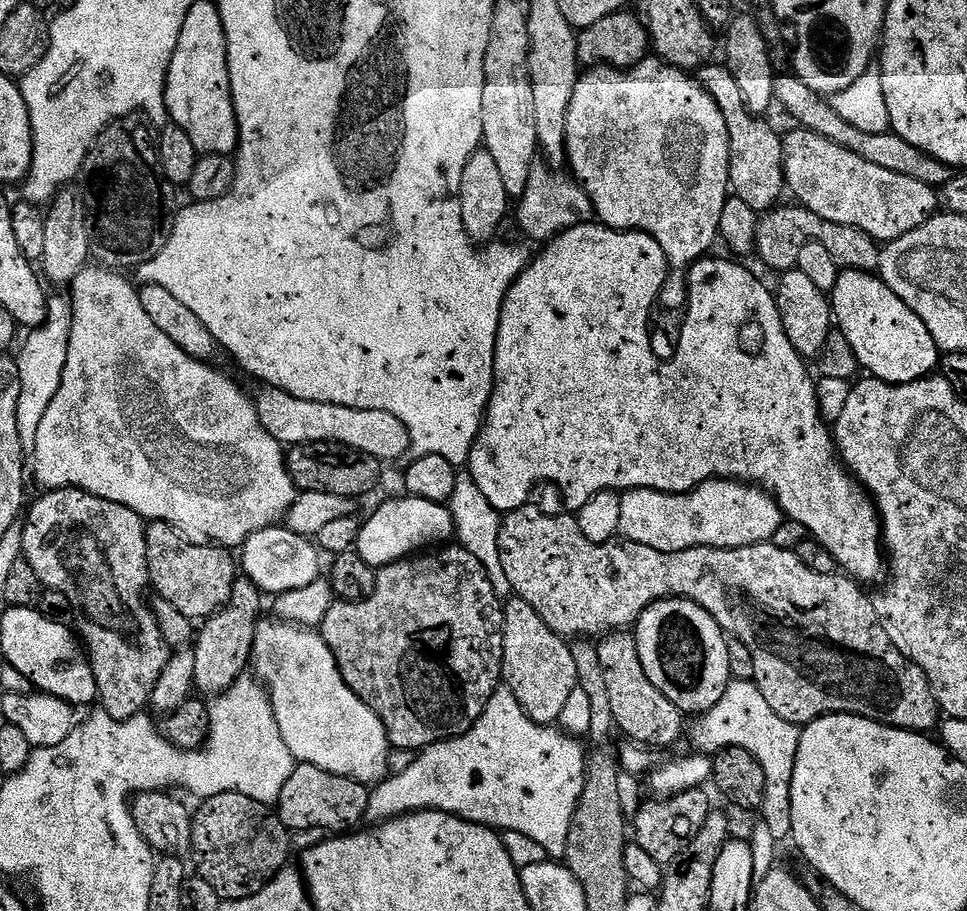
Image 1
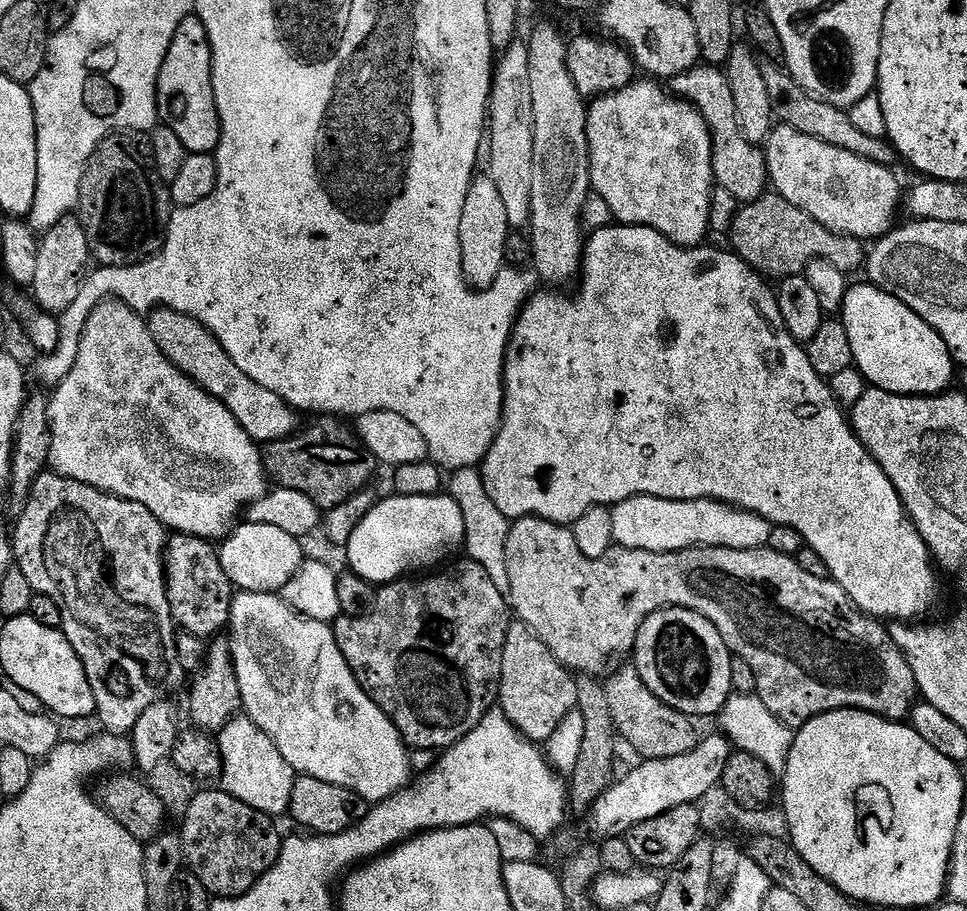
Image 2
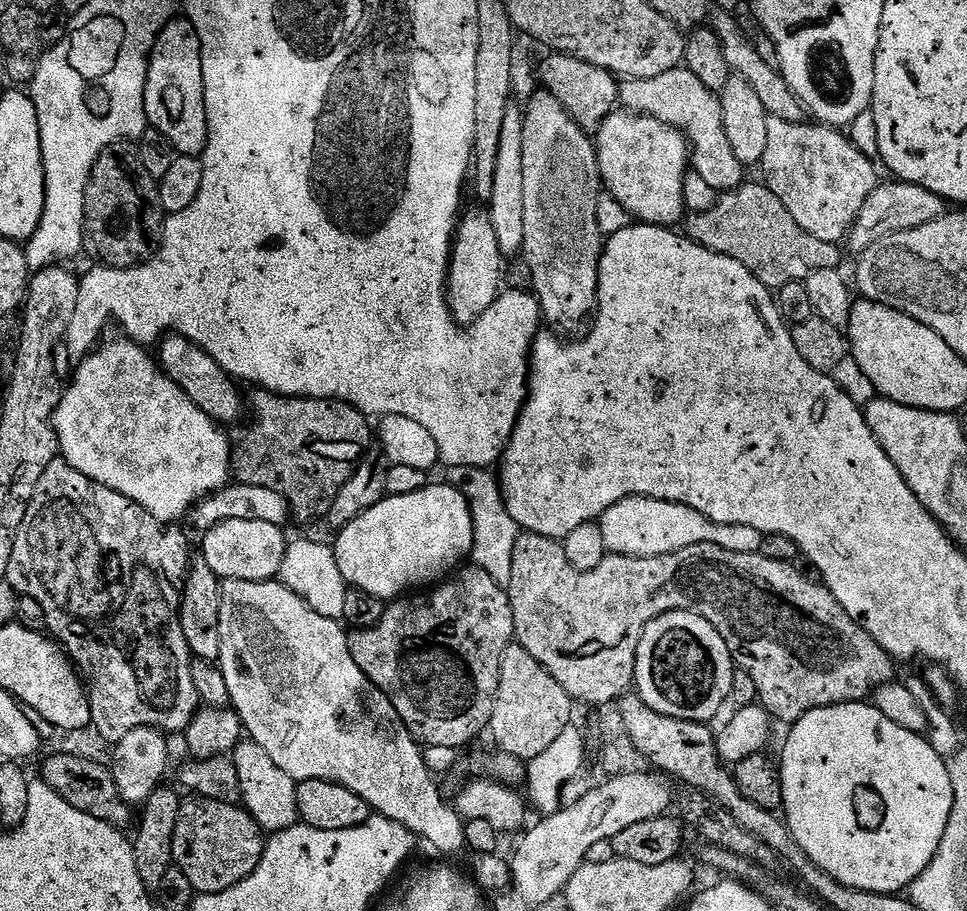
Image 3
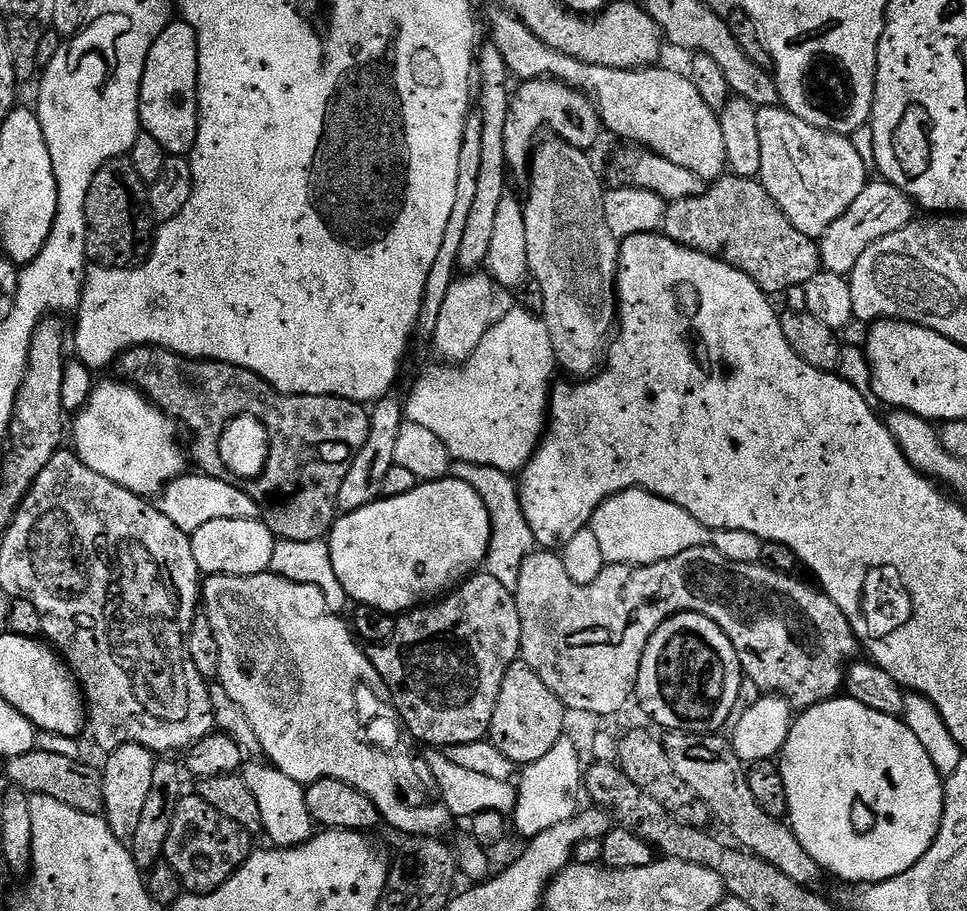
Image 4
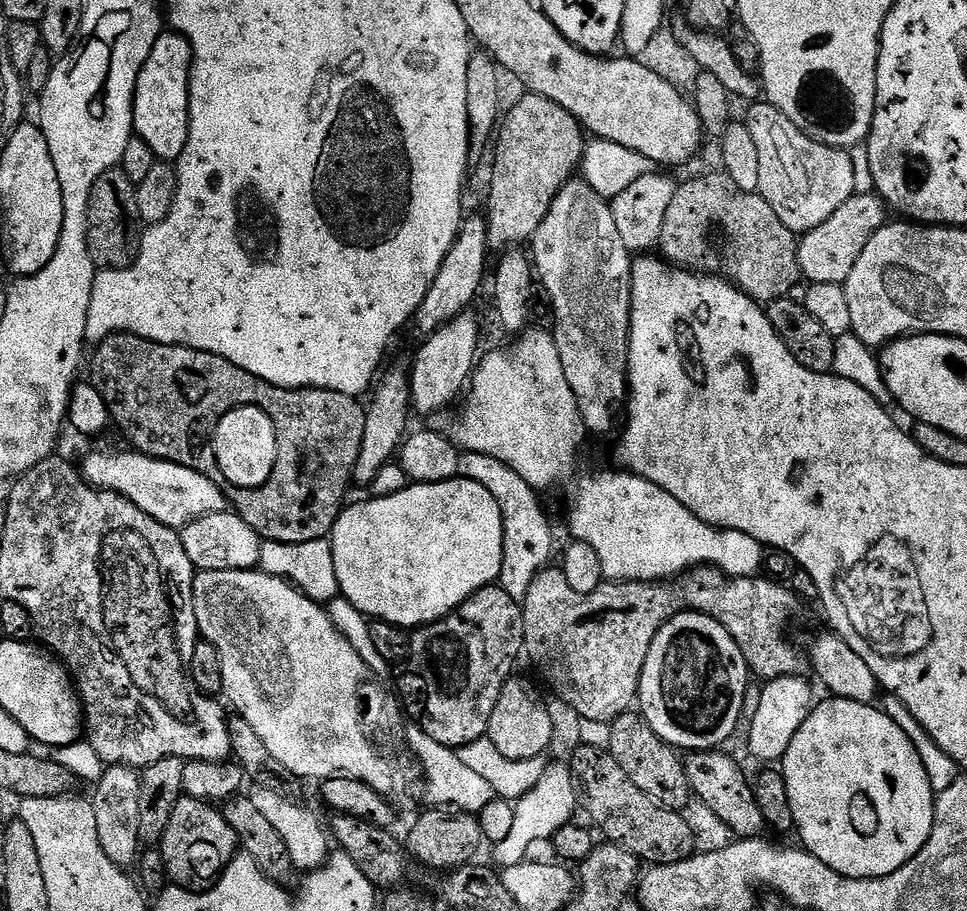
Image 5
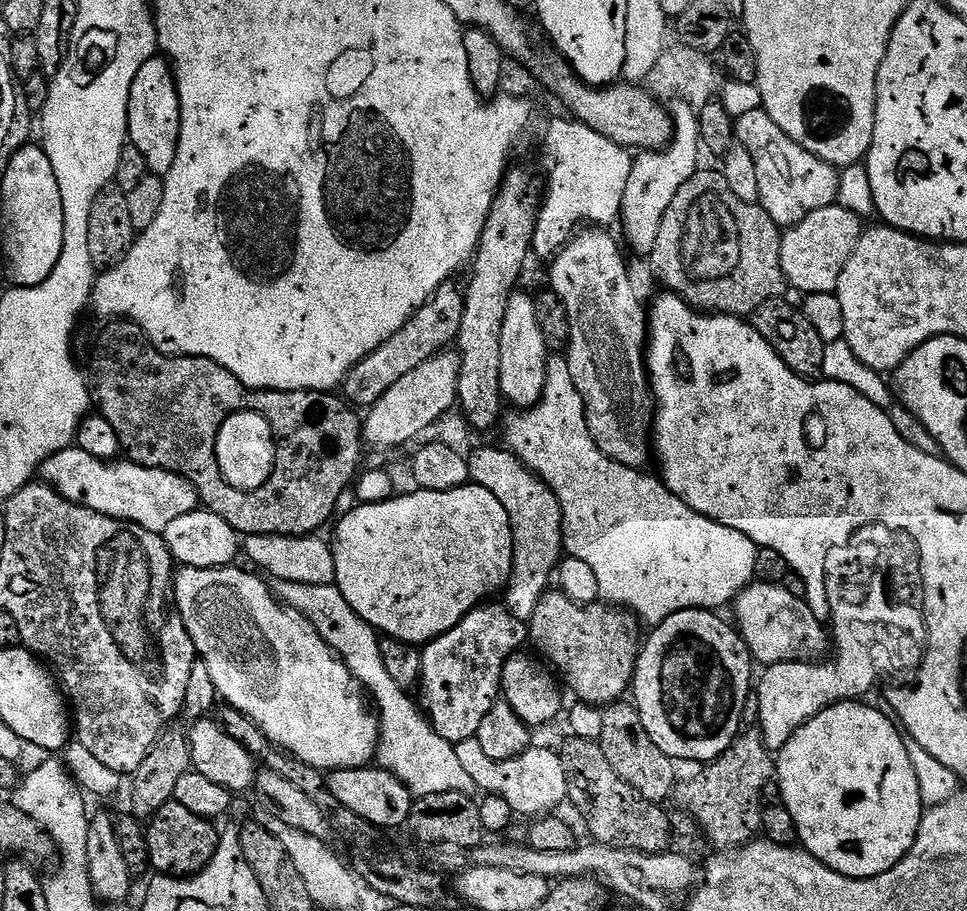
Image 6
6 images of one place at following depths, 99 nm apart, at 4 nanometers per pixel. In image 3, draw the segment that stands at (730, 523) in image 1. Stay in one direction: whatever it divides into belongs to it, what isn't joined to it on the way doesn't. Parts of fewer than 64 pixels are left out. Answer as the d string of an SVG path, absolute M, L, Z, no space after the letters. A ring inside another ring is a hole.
M631 496L610 506L598 523L609 553L618 556L661 556L695 544L717 544L722 550L750 554L760 551L765 537L754 526L726 526L698 514L698 510L690 510L690 506L649 496Z

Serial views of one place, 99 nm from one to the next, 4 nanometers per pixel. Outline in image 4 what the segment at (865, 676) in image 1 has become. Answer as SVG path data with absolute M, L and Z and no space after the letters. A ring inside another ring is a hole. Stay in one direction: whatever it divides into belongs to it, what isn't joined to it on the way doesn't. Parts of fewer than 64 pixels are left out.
M709 546L682 550L674 558L653 564L608 564L594 582L578 586L566 574L563 555L552 550L534 550L522 564L522 574L514 589L518 618L522 622L520 656L546 682L548 689L554 690L565 709L586 710L612 718L633 699L640 659L660 625L679 612L697 612L714 621L730 638L745 677L753 679L764 694L782 696L796 710L813 708L823 700L841 695L846 673L857 659L858 641L846 614L838 610L836 603L819 587L795 578L768 569L761 562L734 562Z

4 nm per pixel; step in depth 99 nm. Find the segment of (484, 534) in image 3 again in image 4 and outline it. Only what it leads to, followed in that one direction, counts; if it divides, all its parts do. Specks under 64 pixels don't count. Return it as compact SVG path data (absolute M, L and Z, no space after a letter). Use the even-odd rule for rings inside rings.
M459 462L453 463L451 475L457 480L466 482L466 486L474 486L474 490L478 490L478 494L486 502L492 523L486 571L494 578L498 578L502 586L514 590L518 586L518 576L522 574L522 564L537 547L534 530L530 528L527 514L523 510L517 481L508 473L497 468Z

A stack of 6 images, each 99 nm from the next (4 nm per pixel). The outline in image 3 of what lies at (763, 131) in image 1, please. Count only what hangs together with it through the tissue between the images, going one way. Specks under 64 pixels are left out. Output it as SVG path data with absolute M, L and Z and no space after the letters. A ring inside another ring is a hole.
M681 66L666 70L666 74L658 74L658 78L625 79L620 84L619 103L627 111L652 116L682 132L688 139L691 171L697 172L708 185L714 186L716 193L723 194L740 187L746 168L738 162L738 158L734 158L734 150L730 150L730 142L722 126L719 95L709 90L695 74L690 74L688 68Z

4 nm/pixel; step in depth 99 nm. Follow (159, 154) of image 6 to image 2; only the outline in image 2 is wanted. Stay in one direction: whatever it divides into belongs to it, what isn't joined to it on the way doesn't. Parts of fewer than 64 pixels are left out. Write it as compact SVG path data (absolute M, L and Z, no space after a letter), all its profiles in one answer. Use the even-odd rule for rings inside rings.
M194 14L185 18L174 34L162 70L158 74L156 105L160 124L178 134L182 146L190 154L215 153L220 141L218 106L214 102L212 51L206 26Z

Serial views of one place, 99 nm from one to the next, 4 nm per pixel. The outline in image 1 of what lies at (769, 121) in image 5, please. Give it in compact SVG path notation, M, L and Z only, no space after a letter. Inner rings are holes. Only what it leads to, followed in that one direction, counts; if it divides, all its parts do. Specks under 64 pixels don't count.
M795 131L783 137L784 179L787 191L793 192L803 207L818 214L826 222L854 226L870 234L877 242L887 242L902 238L902 234L910 234L910 230L918 230L918 226L937 215L938 192L937 189L926 186L926 182L914 182L914 178L906 178L906 174L894 174L894 170L882 170L882 166L874 166L874 162L866 162L866 158L858 158L858 154L813 132Z

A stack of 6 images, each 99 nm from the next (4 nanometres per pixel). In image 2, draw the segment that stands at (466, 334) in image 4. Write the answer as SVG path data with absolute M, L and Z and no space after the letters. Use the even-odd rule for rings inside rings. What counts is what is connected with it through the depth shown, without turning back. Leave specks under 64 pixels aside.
M477 175L466 194L466 206L462 206L462 218L458 226L458 242L462 242L462 270L473 289L490 287L495 276L506 267L509 235L506 209L498 195L498 186L494 186L491 176Z

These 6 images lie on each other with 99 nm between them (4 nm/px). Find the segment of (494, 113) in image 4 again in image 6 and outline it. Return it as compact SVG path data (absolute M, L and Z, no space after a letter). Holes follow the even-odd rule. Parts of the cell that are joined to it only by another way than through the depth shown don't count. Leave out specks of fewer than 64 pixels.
M452 282L443 284L421 308L416 309L416 313L406 322L406 326L402 326L402 330L398 330L398 334L386 338L386 342L382 342L378 350L362 358L362 362L349 370L342 385L343 399L356 406L374 405L378 398L382 398L382 394L386 394L386 390L390 390L390 386L394 386L394 382L406 378L410 370L422 366L422 362L440 355L456 344L462 326L464 294L454 285Z

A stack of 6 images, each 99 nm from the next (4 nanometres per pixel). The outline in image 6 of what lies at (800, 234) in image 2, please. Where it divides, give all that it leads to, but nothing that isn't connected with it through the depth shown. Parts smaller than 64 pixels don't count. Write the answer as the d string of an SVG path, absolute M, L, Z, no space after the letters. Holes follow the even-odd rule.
M696 171L678 190L650 257L652 272L669 292L709 314L751 317L762 302L783 297L781 225L766 214L760 203L742 202L726 186L723 171ZM732 248L736 265L732 268Z

